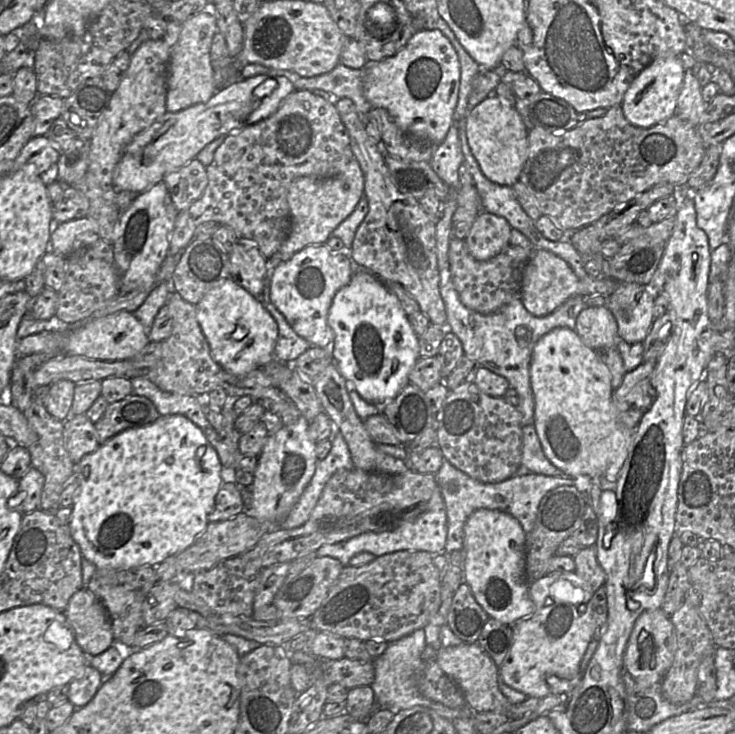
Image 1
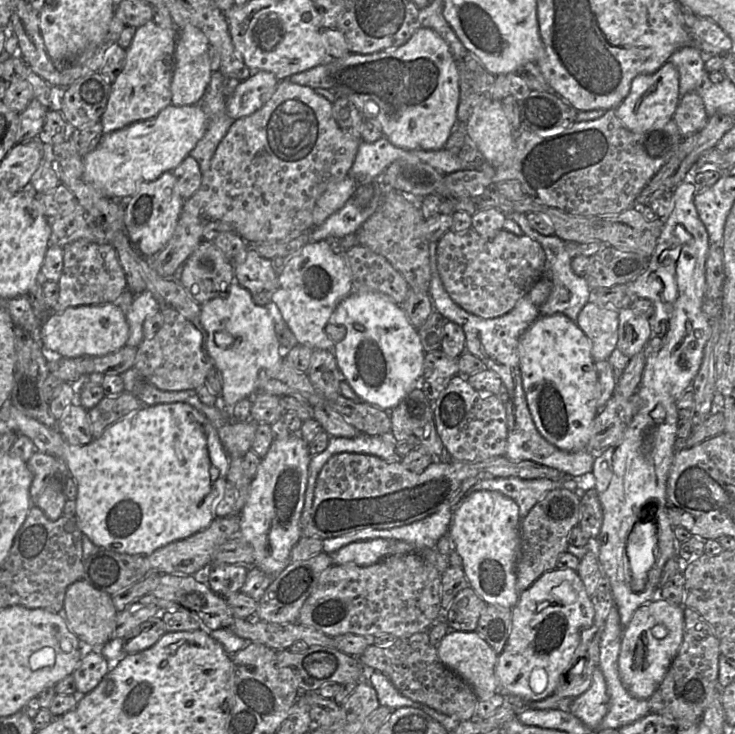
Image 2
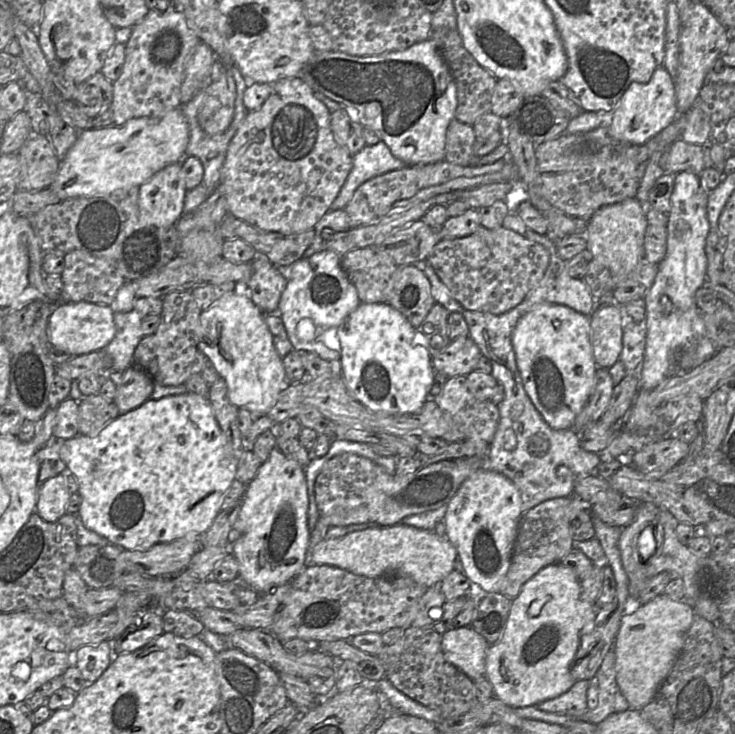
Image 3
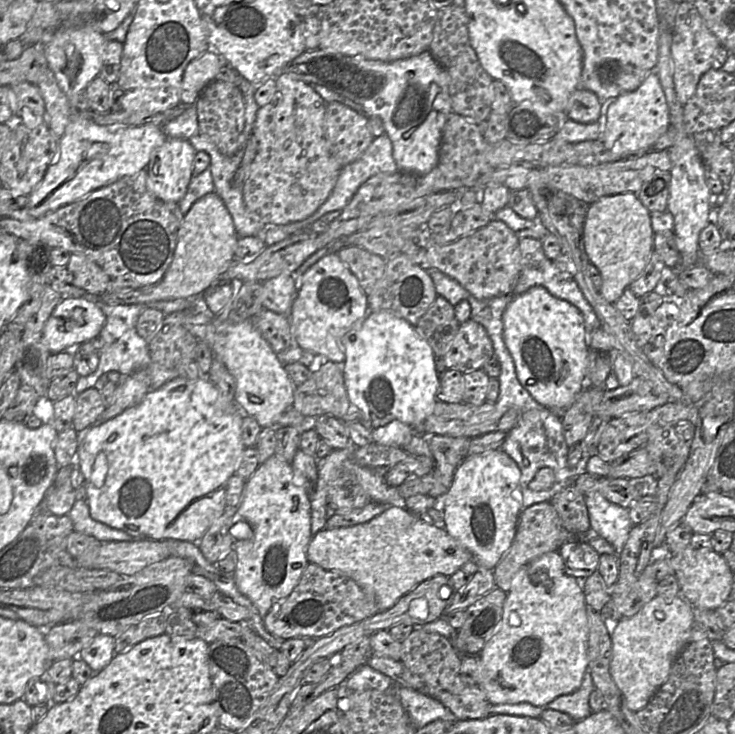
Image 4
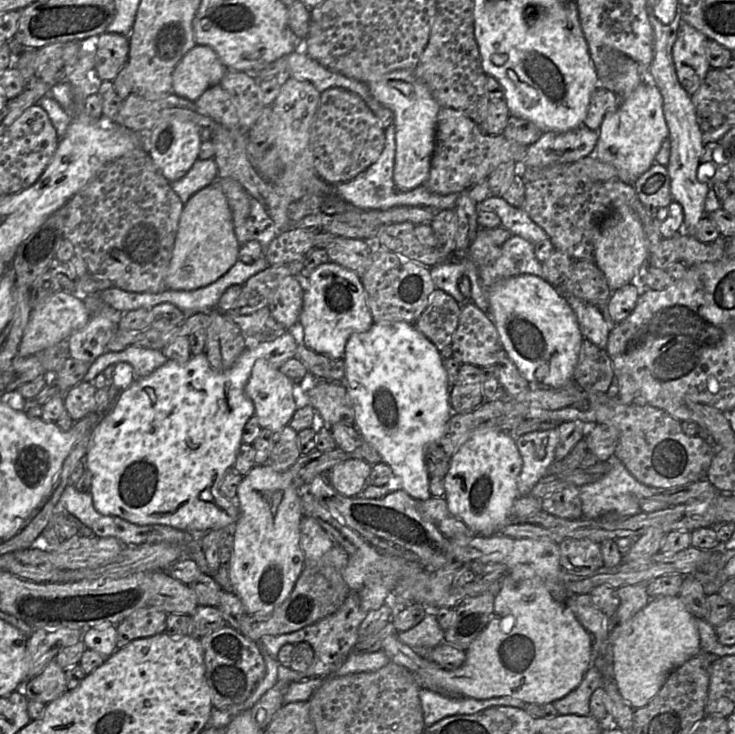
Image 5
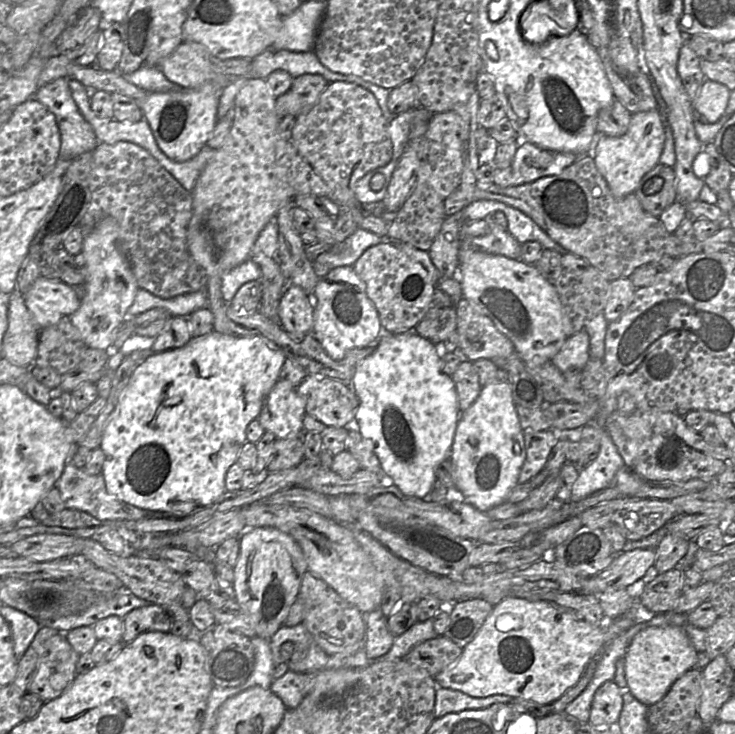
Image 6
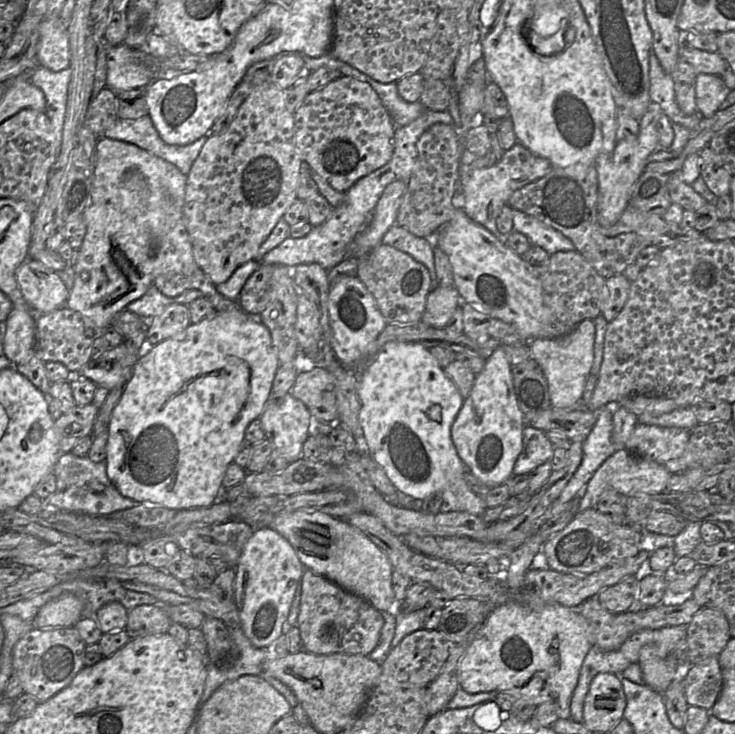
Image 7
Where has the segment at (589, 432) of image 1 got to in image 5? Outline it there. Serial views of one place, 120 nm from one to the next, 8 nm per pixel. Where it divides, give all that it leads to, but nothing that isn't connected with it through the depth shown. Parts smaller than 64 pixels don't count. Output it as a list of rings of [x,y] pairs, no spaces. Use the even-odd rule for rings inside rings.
[[[518,275],[497,282],[487,291],[488,315],[492,319],[503,349],[515,363],[531,388],[560,389],[574,383],[574,372],[584,337],[577,316],[560,290],[535,275]]]

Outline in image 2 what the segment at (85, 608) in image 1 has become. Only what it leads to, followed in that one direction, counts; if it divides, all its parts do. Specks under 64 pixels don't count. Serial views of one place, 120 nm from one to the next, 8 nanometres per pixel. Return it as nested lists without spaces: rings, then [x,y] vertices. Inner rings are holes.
[[[85,580],[75,581],[66,590],[62,615],[72,632],[88,649],[98,649],[112,639],[117,614],[112,597]]]

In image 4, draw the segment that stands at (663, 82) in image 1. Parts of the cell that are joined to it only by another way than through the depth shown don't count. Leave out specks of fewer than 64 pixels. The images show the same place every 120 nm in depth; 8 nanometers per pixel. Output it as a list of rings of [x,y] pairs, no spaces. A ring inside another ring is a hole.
[[[655,71],[651,72],[642,84],[633,91],[624,92],[608,107],[606,128],[602,141],[620,159],[647,153],[656,141],[669,129],[669,108]]]

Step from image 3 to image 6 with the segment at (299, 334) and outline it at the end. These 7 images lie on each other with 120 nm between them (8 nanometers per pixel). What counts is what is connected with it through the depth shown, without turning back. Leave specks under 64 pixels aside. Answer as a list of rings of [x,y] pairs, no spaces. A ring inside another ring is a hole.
[[[340,266],[321,277],[312,293],[314,326],[312,334],[332,359],[340,360],[348,351],[379,342],[384,329],[376,308],[366,295],[364,282],[353,266]]]

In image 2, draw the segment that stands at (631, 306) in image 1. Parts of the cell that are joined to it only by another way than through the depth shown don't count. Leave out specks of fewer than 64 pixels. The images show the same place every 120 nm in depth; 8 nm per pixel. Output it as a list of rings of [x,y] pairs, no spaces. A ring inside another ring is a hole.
[[[631,307],[619,310],[619,339],[616,348],[629,358],[642,351],[651,337],[649,319],[635,313]]]

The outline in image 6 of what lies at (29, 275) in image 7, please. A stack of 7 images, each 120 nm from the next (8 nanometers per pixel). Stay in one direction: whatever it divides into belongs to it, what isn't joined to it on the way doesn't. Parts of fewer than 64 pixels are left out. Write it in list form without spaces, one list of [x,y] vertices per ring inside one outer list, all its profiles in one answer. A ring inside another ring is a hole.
[[[39,276],[24,294],[26,306],[36,325],[42,329],[72,315],[81,299],[70,285],[60,279]]]

